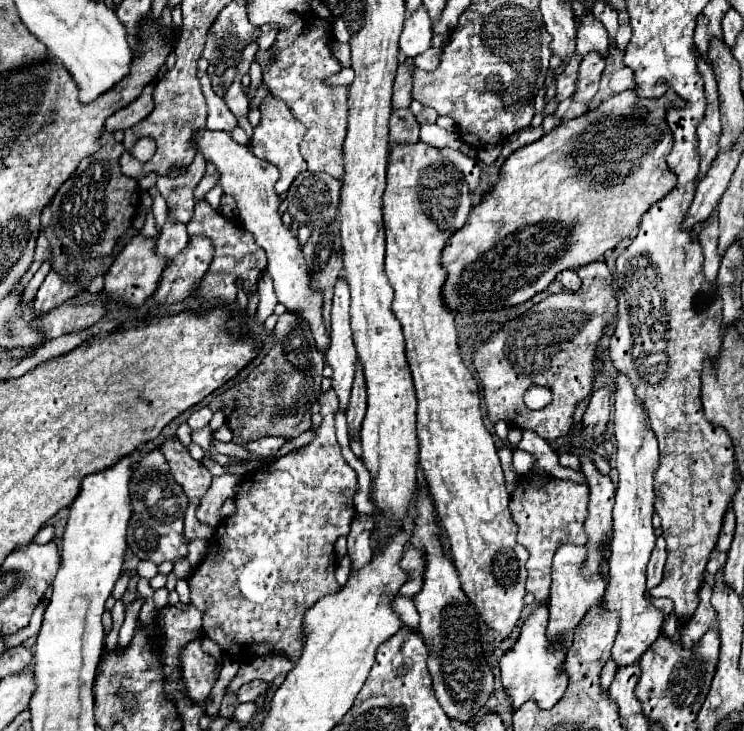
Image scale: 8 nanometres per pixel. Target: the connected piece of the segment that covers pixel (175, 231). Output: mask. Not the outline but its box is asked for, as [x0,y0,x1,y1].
[157,220,189,260]

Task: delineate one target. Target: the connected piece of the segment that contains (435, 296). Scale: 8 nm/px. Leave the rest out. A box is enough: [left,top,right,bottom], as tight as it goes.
[383,144,529,640]

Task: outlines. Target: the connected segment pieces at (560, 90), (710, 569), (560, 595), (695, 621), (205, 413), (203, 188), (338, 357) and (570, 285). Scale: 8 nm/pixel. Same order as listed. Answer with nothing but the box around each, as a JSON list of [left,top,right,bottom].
[[553,54,581,102],[707,550,725,576],[547,544,605,648],[681,582,717,648],[187,406,213,430],[193,166,219,200],[327,278,357,410],[561,270,581,292]]

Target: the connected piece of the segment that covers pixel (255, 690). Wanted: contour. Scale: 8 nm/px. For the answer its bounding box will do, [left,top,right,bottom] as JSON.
[237,680,269,702]

